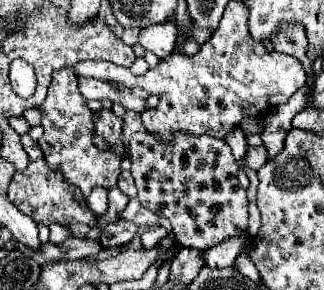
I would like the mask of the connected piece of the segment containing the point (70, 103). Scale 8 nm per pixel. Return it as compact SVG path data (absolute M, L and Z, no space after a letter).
M72 68L56 70L52 74L52 80L48 84L46 102L42 102L42 106L38 110L42 114L42 128L44 128L44 134L38 140L38 144L44 152L46 164L52 170L60 170L62 176L66 176L66 182L76 186L84 194L84 198L88 198L92 188L96 188L96 186L114 188L118 182L118 176L120 176L122 156L114 154L114 150L102 152L92 142L94 114L78 90L78 76L74 74Z

